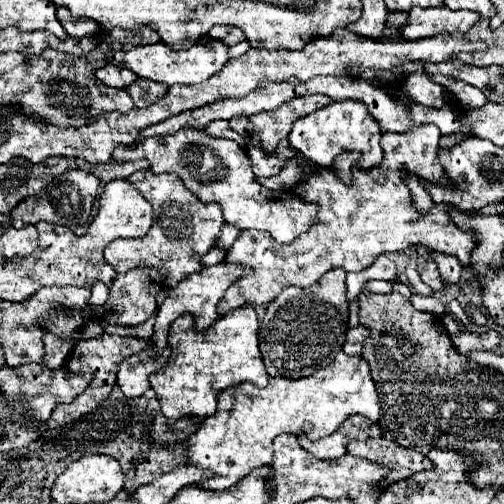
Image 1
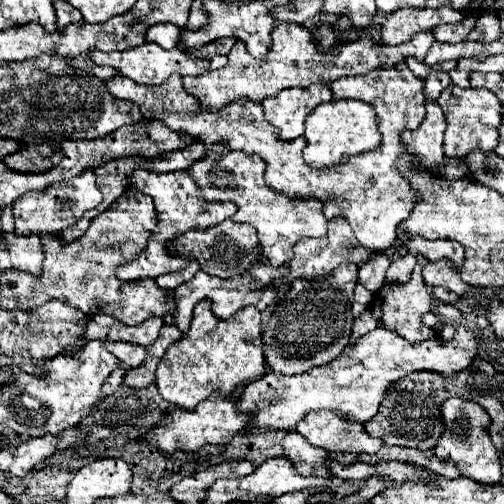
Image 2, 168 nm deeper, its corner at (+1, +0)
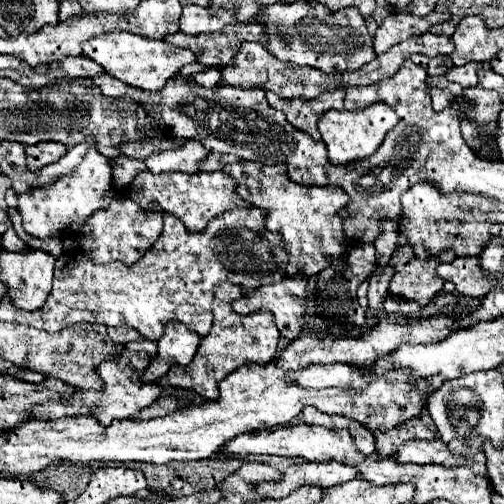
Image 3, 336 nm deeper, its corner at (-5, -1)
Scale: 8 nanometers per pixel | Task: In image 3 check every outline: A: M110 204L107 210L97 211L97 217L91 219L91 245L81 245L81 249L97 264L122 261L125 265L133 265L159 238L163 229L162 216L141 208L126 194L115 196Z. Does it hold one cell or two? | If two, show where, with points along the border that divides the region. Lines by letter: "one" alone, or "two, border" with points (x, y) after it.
A: one

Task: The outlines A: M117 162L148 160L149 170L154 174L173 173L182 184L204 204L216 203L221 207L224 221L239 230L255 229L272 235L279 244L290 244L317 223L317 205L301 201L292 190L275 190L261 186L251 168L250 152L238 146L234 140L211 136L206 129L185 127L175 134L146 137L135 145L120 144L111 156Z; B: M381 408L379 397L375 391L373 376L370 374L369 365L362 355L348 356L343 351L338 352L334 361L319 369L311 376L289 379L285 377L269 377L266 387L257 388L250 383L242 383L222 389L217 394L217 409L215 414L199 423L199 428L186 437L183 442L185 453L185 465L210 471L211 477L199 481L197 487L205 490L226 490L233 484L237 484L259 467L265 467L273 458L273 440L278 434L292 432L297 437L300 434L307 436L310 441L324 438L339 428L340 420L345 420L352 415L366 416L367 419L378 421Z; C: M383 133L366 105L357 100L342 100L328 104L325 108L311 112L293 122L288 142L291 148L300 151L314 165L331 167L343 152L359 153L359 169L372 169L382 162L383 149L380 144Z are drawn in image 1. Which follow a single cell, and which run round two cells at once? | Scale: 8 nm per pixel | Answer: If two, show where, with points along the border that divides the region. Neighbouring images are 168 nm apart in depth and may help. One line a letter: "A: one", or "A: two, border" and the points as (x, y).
A: one
B: one
C: one

